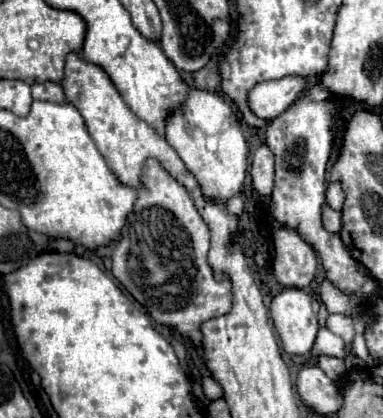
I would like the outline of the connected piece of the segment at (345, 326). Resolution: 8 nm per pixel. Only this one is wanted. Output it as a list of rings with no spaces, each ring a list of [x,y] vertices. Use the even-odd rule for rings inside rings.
[[[334,314],[328,318],[328,328],[344,338],[347,350],[352,353],[349,347],[356,333],[352,319],[346,314]]]

